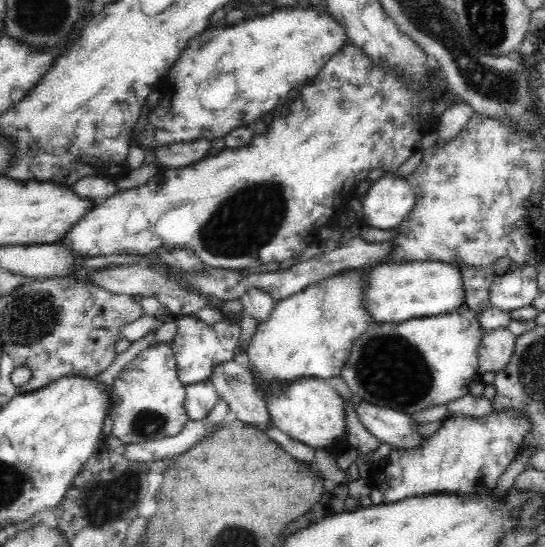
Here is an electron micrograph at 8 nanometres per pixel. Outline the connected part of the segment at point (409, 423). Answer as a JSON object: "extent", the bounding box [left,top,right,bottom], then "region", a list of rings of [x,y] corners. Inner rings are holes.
{"extent":[356,400,425,450],"region":[[[362,400],[356,406],[356,413],[359,416],[361,424],[371,433],[380,443],[387,443],[393,445],[394,450],[409,450],[421,446],[425,440],[417,434],[419,425],[414,423],[411,416],[403,412],[397,412],[386,407],[379,407],[367,403]]]}

